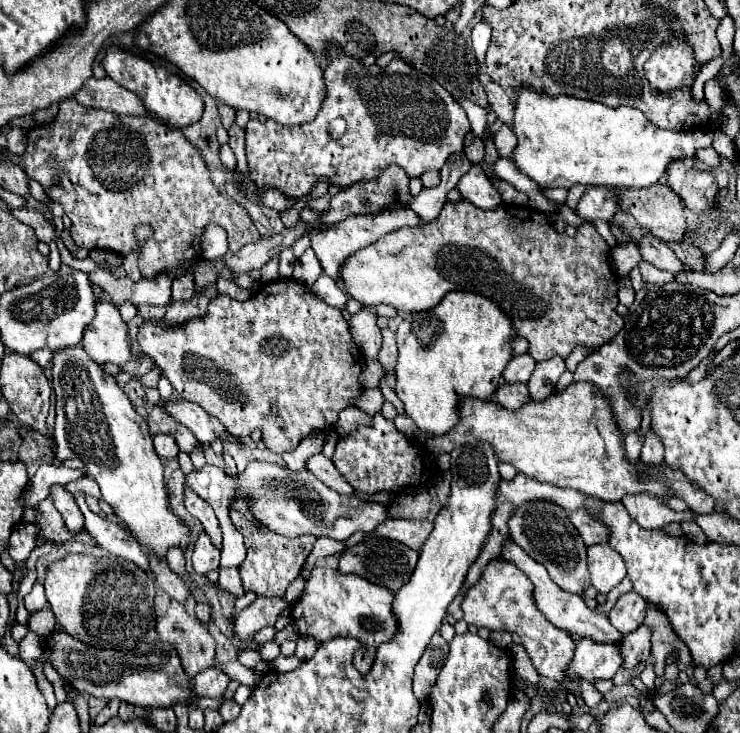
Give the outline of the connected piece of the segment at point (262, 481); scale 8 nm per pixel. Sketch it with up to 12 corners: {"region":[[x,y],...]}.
{"region":[[192,469],[184,489],[222,517],[240,503],[272,533],[374,531],[388,507],[308,469]]}

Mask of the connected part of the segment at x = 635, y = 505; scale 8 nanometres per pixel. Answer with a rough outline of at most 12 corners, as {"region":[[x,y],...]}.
{"region":[[626,495],[630,517],[646,529],[682,521],[656,497]]}

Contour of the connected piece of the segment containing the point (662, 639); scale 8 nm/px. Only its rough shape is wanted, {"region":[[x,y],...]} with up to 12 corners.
{"region":[[648,607],[644,621],[652,627],[656,675],[668,653],[678,651],[678,667],[692,663],[688,647],[676,639],[670,621],[658,607]]}

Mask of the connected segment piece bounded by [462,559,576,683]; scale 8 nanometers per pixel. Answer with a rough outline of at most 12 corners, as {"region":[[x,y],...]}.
{"region":[[490,561],[462,611],[476,627],[518,633],[536,671],[564,681],[576,643],[552,627],[532,583]]}

